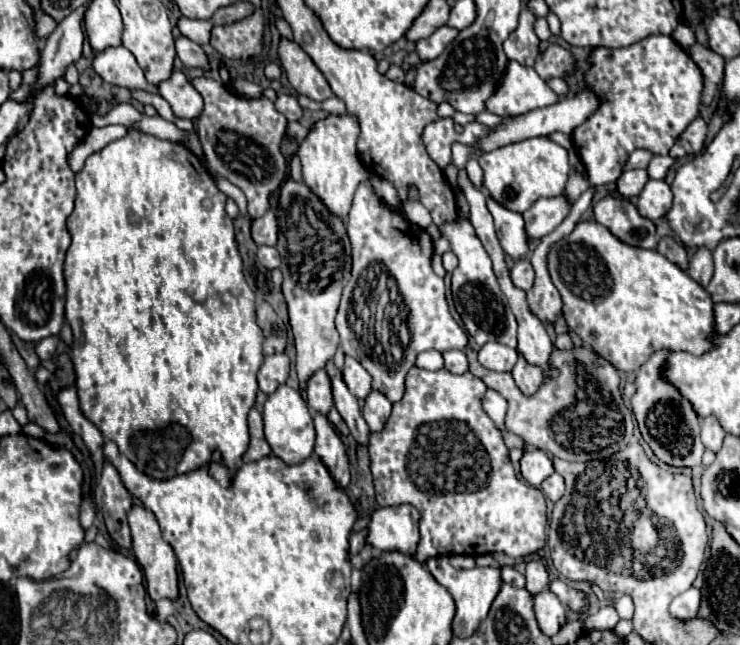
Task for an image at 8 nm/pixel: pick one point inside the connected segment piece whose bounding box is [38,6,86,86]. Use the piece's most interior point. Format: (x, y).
(64, 46)

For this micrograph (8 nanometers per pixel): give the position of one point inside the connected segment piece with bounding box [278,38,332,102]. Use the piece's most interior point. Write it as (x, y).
(306, 79)

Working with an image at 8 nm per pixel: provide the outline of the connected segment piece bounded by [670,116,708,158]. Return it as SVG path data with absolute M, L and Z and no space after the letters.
M698 116L696 120L692 120L688 124L688 128L680 134L678 142L670 148L670 156L672 158L682 158L682 156L690 156L690 154L700 154L704 150L706 132L708 132L708 126Z

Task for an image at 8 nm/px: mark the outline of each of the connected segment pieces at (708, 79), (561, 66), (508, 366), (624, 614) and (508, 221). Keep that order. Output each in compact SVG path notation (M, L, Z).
M694 44L688 48L688 54L692 56L692 60L698 64L698 68L702 70L704 76L704 90L702 90L702 104L708 106L716 92L718 86L724 78L724 58L720 54L714 54L710 48L702 46L702 44Z
M552 44L548 46L538 58L536 58L536 66L534 70L538 72L538 76L542 76L544 80L552 78L552 76L558 76L562 78L568 70L574 68L574 62L572 62L572 56L568 50L564 50L562 46L558 44Z
M488 342L478 350L478 362L494 372L512 372L518 360L518 352L514 348L502 346L500 342Z
M618 594L614 606L616 606L616 612L618 612L620 618L632 618L634 602L632 602L632 598L628 594Z
M488 198L488 210L494 218L496 226L496 236L502 244L502 250L514 260L528 258L530 248L528 248L528 236L524 228L524 218L520 214L514 214L512 210L506 210L504 206L498 206L492 198Z

